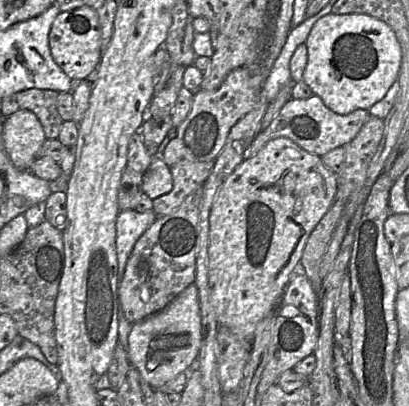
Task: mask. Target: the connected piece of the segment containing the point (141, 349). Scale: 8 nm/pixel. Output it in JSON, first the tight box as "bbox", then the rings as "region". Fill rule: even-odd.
{"bbox":[126,283,202,389],"region":[[[193,283],[183,290],[164,309],[152,314],[146,319],[133,324],[126,349],[131,366],[135,367],[142,378],[154,389],[163,389],[177,375],[188,372],[195,365],[202,344],[202,320],[198,289]]]}

